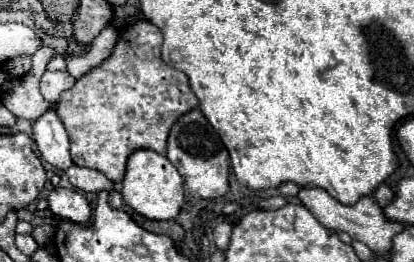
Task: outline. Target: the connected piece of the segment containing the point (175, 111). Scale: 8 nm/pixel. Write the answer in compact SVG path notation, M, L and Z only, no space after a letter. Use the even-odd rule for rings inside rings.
M137 20L119 32L113 54L97 68L81 76L57 102L57 114L71 140L71 158L77 166L103 172L121 182L125 162L133 150L149 148L165 154L167 134L173 122L199 106L189 78L161 60L161 30L147 20Z

